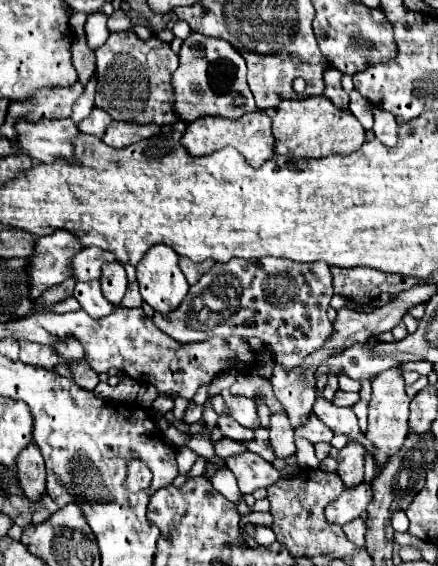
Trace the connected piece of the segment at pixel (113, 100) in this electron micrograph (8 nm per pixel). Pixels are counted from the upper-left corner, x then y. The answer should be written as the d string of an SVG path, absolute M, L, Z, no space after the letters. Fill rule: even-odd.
M134 32L110 34L104 46L96 50L96 108L106 110L114 120L138 122L138 124L172 124L174 112L164 110L162 102L174 102L174 92L170 86L170 70L178 68L178 56L172 52L170 44L162 42L158 36L150 40L140 40Z

